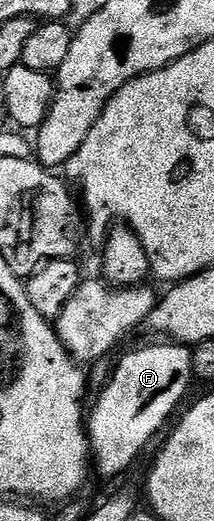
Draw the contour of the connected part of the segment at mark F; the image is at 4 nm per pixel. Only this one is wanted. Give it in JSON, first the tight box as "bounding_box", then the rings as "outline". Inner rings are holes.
{"bounding_box":[86,340,194,478],"outline":[[[156,340],[153,346],[140,346],[122,355],[116,370],[114,366],[108,381],[103,383],[101,390],[104,391],[96,407],[93,410],[91,407],[86,418],[95,473],[97,470],[104,478],[116,478],[126,473],[135,464],[136,457],[151,444],[152,437],[164,425],[169,425],[168,417],[185,405],[184,397],[191,386],[194,386],[192,352],[187,345]]]}

